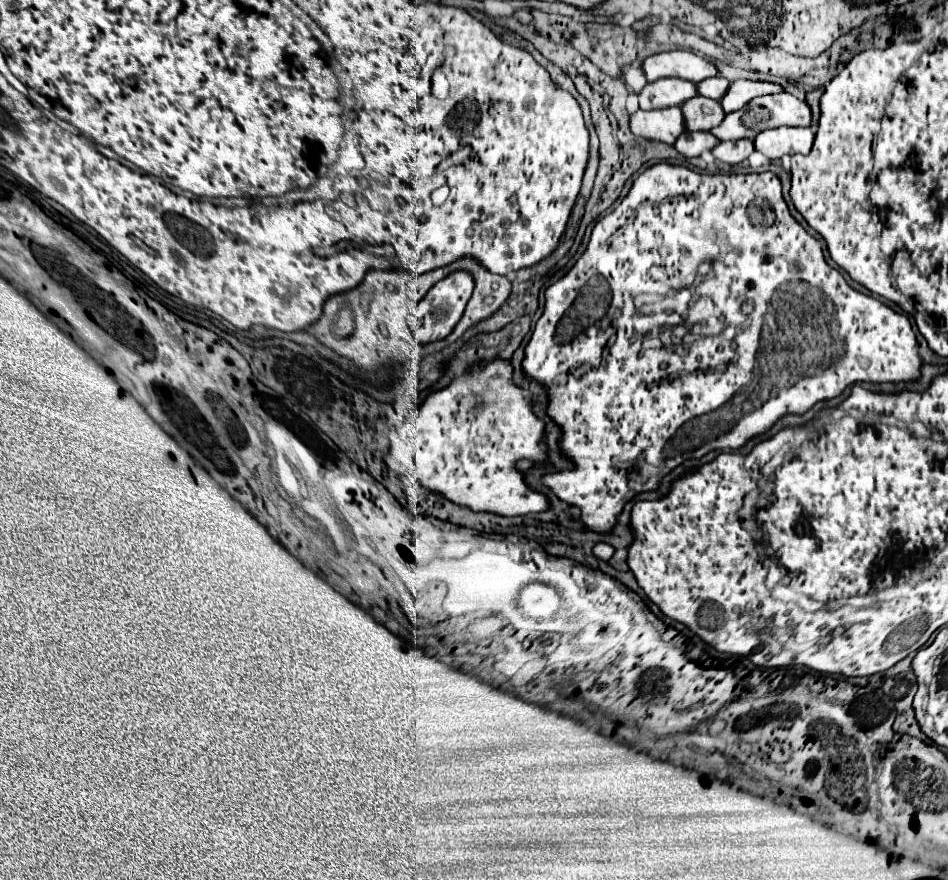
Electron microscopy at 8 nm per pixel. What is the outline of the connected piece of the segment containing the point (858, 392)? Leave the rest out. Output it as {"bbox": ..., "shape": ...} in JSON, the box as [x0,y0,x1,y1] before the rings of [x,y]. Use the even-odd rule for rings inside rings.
{"bbox":[842,384,886,412],"shape":[[[854,384],[850,398],[842,408],[856,406],[860,412],[868,412],[868,404],[882,404],[882,394],[886,392],[870,392],[870,390],[864,390],[860,384]]]}

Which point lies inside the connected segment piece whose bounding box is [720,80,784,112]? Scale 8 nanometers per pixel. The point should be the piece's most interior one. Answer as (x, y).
(740, 92)

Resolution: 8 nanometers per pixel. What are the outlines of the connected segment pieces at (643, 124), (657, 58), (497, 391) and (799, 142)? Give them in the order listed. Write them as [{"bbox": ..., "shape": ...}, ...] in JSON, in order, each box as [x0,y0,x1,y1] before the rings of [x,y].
[{"bbox":[630,106,686,144],"shape":[[[678,106],[662,108],[662,110],[648,110],[648,112],[638,110],[630,114],[630,130],[638,138],[674,144],[678,136],[686,132],[684,114]]]},{"bbox":[642,50,718,84],"shape":[[[674,50],[674,52],[662,52],[662,54],[648,56],[642,68],[646,72],[648,82],[676,76],[676,78],[684,78],[684,80],[698,84],[700,80],[718,76],[718,68],[712,62],[696,56],[694,52],[686,52],[686,50]]]},{"bbox":[388,356,550,516],"shape":[[[500,356],[490,362],[478,362],[470,366],[462,376],[454,378],[450,386],[438,392],[430,392],[424,404],[420,406],[418,416],[406,416],[396,422],[390,438],[388,456],[406,466],[408,456],[413,456],[414,476],[422,488],[436,492],[442,498],[458,506],[466,506],[474,512],[490,512],[498,516],[526,516],[534,512],[546,512],[550,508],[548,496],[532,490],[524,482],[524,472],[516,468],[516,462],[522,458],[530,460],[534,468],[546,466],[548,446],[544,424],[534,414],[534,400],[526,398],[524,390],[512,382],[510,360],[502,360]]]},{"bbox":[754,128,814,158],"shape":[[[772,128],[760,132],[754,138],[756,150],[760,150],[768,158],[782,158],[784,154],[806,156],[812,148],[814,132],[810,128]]]}]

